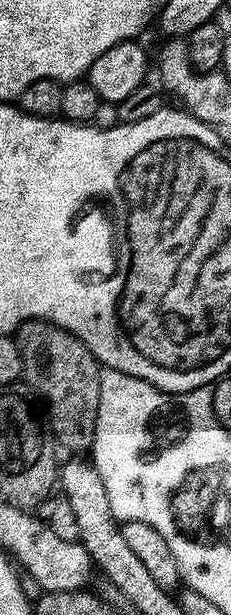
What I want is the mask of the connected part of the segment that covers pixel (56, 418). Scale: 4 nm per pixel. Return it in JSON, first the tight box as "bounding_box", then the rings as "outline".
{"bounding_box":[17,318,101,456],"outline":[[[34,318],[28,322],[22,322],[17,331],[19,355],[23,361],[22,377],[26,385],[30,386],[40,399],[45,400],[45,409],[49,415],[49,425],[55,441],[75,456],[83,456],[95,443],[97,432],[97,412],[99,411],[99,397],[101,396],[101,384],[99,375],[101,363],[89,352],[89,348],[77,335],[71,334],[65,328],[61,328],[52,322],[42,322],[40,318]]]}

